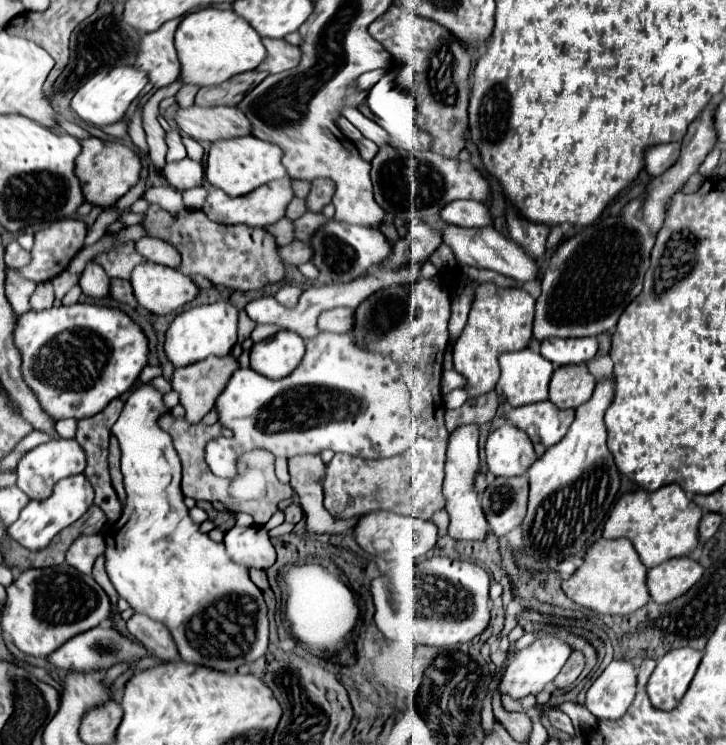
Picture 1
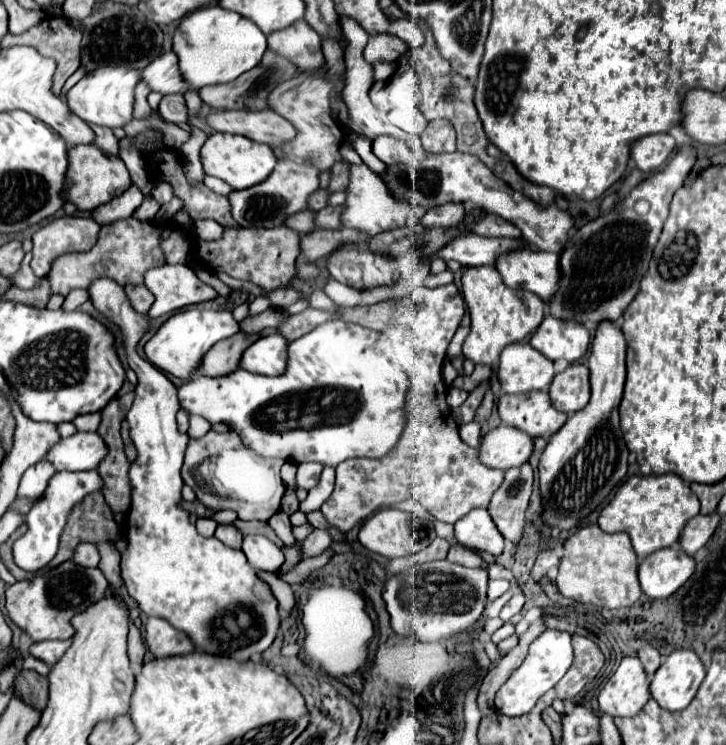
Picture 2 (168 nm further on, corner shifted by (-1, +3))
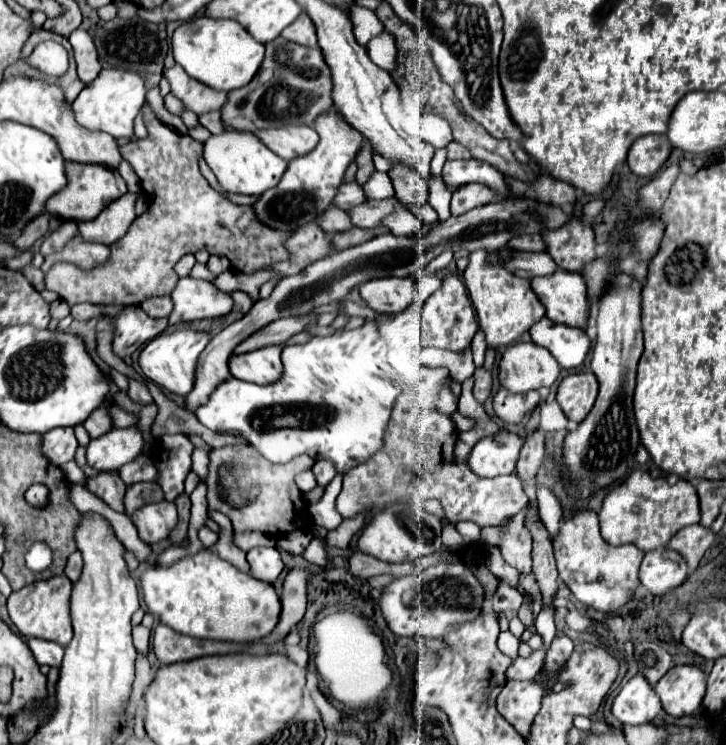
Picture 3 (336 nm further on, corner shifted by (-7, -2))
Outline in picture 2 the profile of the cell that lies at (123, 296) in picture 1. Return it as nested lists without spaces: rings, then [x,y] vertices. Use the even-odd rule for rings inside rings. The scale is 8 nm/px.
[[[127,284],[125,286],[125,294],[127,294],[131,306],[137,312],[141,312],[141,314],[147,314],[149,312],[149,308],[153,304],[153,294],[147,290],[145,284],[137,284],[137,286],[135,284]]]

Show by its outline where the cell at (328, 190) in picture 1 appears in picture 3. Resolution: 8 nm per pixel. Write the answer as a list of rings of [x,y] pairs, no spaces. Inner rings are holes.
[[[365,139],[365,143],[363,143],[363,147],[359,149],[359,153],[357,153],[357,157],[355,157],[355,163],[357,163],[357,177],[355,177],[355,181],[359,183],[359,185],[365,185],[367,183],[367,179],[369,179],[369,175],[373,173],[373,161],[371,161],[371,145],[369,145],[369,141]]]

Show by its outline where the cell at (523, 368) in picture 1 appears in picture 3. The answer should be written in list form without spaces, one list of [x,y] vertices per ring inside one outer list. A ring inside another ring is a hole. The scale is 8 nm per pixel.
[[[519,341],[503,353],[499,361],[499,383],[511,393],[551,387],[559,379],[561,367],[555,357],[535,343]]]

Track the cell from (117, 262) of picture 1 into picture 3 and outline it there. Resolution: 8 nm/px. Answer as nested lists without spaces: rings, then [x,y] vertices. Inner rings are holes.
[[[143,107],[143,119],[149,135],[145,139],[121,145],[121,155],[131,163],[141,179],[143,191],[149,195],[151,207],[137,217],[125,237],[111,245],[111,255],[105,263],[83,271],[73,263],[55,263],[45,275],[49,291],[59,293],[69,305],[75,303],[103,303],[103,305],[139,305],[151,295],[169,295],[175,287],[175,263],[195,251],[209,251],[211,255],[225,255],[231,267],[241,273],[253,273],[273,261],[287,259],[283,247],[291,231],[275,231],[257,221],[253,209],[235,205],[217,193],[201,175],[197,159],[203,145],[189,135],[179,135],[167,129],[149,109]]]

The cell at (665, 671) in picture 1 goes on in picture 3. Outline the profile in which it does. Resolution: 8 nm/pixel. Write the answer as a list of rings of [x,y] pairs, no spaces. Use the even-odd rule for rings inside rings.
[[[675,665],[661,677],[655,691],[663,703],[663,711],[671,717],[695,713],[705,697],[707,675],[697,665]]]

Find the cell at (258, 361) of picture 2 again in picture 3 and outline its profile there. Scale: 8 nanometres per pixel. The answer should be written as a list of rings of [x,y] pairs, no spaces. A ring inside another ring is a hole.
[[[269,345],[251,353],[233,355],[229,361],[231,375],[257,385],[269,385],[279,381],[283,375],[281,349],[283,347],[279,345]]]

